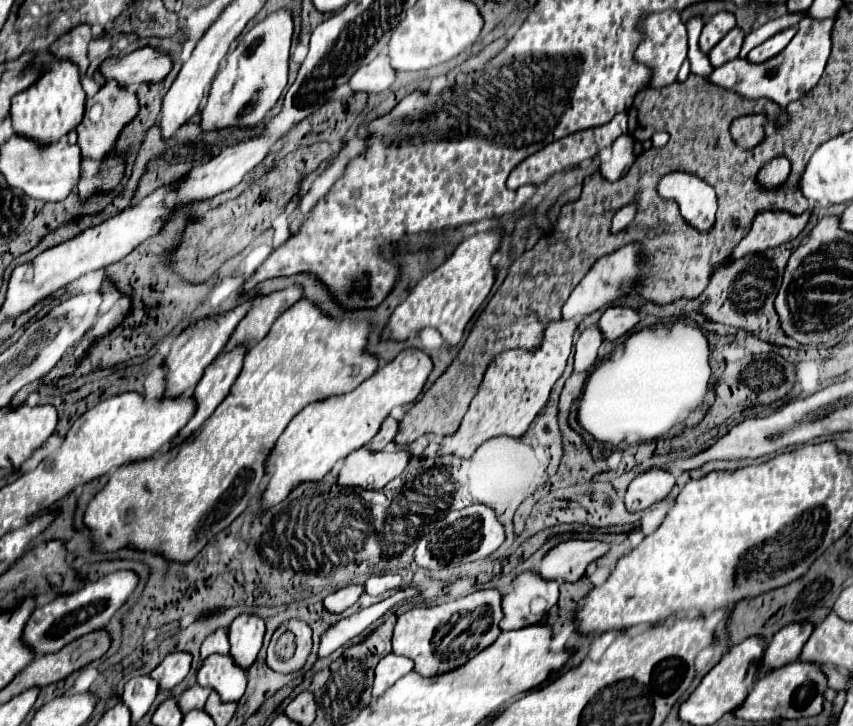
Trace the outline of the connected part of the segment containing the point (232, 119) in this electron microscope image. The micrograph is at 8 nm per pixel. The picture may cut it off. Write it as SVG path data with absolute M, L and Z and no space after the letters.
M281 8L261 22L257 22L249 32L243 34L241 42L233 52L227 54L225 64L219 68L211 82L205 108L201 112L201 130L231 130L231 128L257 128L263 118L279 100L283 88L287 86L289 70L289 48L293 38L293 16L291 10Z

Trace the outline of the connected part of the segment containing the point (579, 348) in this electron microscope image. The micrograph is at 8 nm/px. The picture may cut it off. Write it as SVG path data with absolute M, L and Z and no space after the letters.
M589 326L581 332L575 344L575 372L585 372L597 360L597 348L603 342L603 334L599 326Z

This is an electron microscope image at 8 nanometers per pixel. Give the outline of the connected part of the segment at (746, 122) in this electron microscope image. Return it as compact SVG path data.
M763 114L737 118L731 124L731 136L735 138L735 142L741 148L753 148L763 138L763 124L765 124L765 116Z

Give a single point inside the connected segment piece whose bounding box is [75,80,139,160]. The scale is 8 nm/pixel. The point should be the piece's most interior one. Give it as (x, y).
(119, 107)

